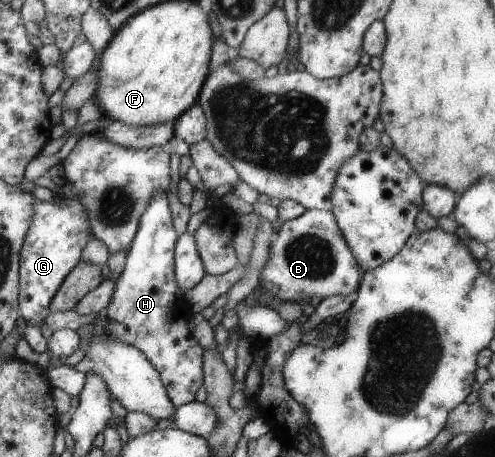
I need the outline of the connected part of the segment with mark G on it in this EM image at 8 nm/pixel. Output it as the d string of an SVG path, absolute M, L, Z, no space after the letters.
M77 197L65 198L59 205L35 198L31 225L23 239L18 261L18 312L21 319L25 320L25 327L20 335L32 351L43 353L48 349L47 341L41 336L39 323L48 315L49 301L65 275L80 260L81 251L91 238L87 209Z

